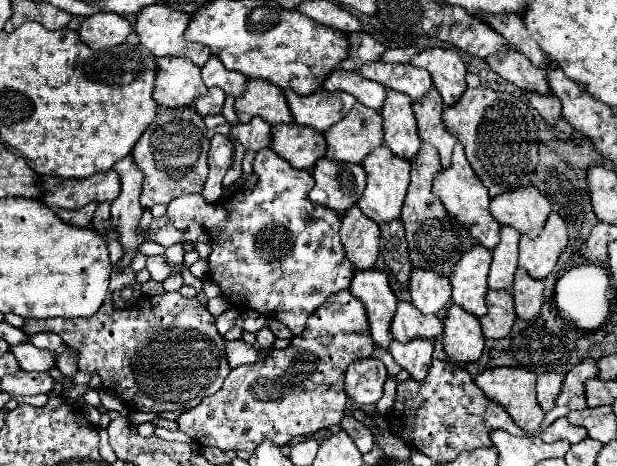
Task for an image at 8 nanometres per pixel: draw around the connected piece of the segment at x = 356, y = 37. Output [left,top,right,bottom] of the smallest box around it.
[340,32,386,70]

